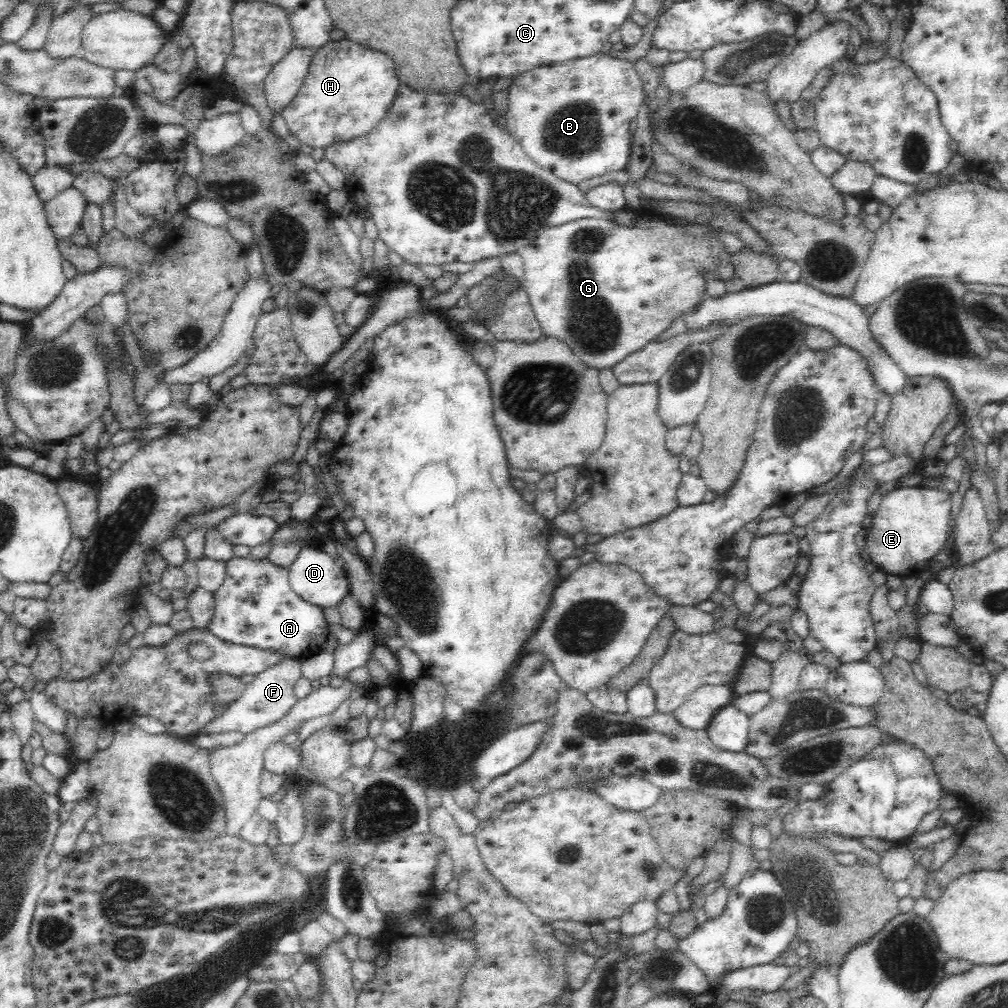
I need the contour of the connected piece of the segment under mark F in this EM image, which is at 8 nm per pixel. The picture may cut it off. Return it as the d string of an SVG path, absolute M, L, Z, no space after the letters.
M280 659L276 664L266 667L262 672L253 676L253 681L247 686L243 696L230 703L221 715L207 725L205 733L237 731L246 735L258 728L277 722L290 710L292 704L297 702L295 687L302 677L302 660L300 659Z

